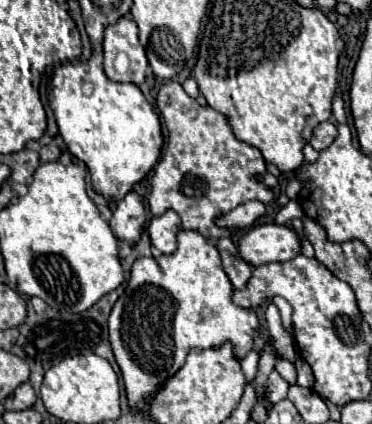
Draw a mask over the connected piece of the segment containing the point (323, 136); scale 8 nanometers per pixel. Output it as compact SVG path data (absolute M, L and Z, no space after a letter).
M323 122L323 124L319 124L319 126L313 130L313 138L309 140L309 144L311 144L317 152L321 152L321 150L325 150L327 146L331 146L335 138L337 138L337 126L335 126L333 122Z

